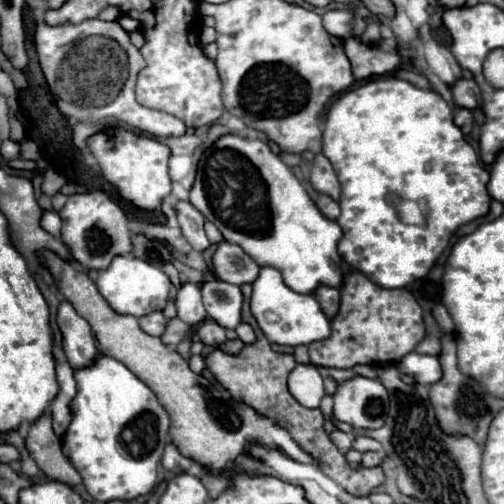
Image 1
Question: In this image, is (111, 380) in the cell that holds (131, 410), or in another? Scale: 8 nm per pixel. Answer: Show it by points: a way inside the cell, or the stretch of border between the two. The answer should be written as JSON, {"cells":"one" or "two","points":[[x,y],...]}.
{"cells":"one","points":[[120,396]]}

